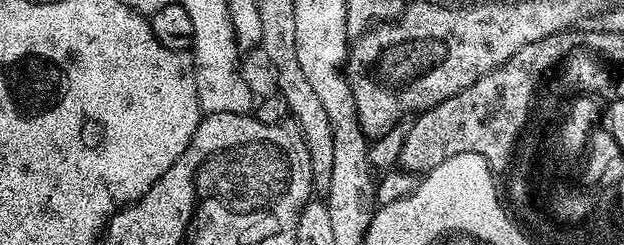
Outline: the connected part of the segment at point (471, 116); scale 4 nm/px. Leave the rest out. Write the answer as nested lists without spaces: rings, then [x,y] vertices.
[[[566,30],[556,32],[547,38],[539,38],[539,42],[531,42],[531,46],[523,46],[507,62],[503,62],[498,68],[492,68],[479,82],[467,86],[455,98],[447,98],[439,102],[439,106],[429,108],[426,112],[420,113],[412,121],[409,132],[404,133],[405,141],[401,147],[400,167],[404,171],[414,174],[424,174],[435,170],[435,166],[440,166],[442,162],[447,162],[447,158],[455,158],[455,154],[483,154],[487,158],[490,168],[494,170],[505,170],[514,159],[515,149],[521,133],[525,129],[525,124],[531,119],[534,111],[535,97],[542,87],[543,78],[541,75],[552,73],[558,67],[569,51],[582,46],[583,39],[577,30]]]

